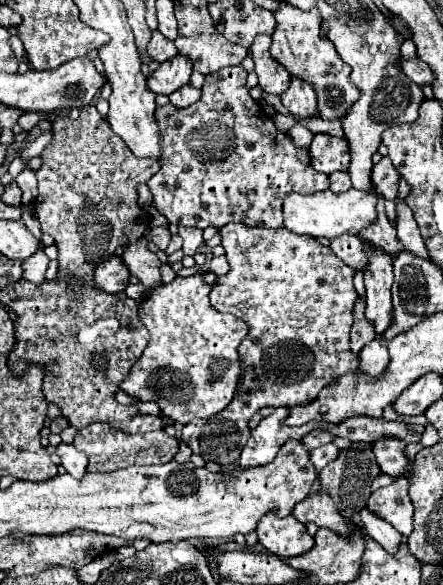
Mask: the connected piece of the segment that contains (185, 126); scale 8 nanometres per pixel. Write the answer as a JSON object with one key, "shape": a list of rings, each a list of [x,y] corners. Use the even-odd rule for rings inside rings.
{"shape":[[[241,65],[228,66],[205,76],[201,88],[203,96],[197,104],[187,108],[175,108],[167,104],[157,108],[155,120],[161,130],[163,162],[161,170],[147,182],[153,194],[153,206],[167,216],[171,224],[193,226],[193,228],[223,228],[229,222],[241,222],[245,226],[283,226],[283,198],[291,192],[315,194],[329,188],[329,176],[309,166],[309,150],[293,146],[291,138],[277,132],[271,118],[261,118],[259,106],[251,100],[246,87],[247,72]]]}

